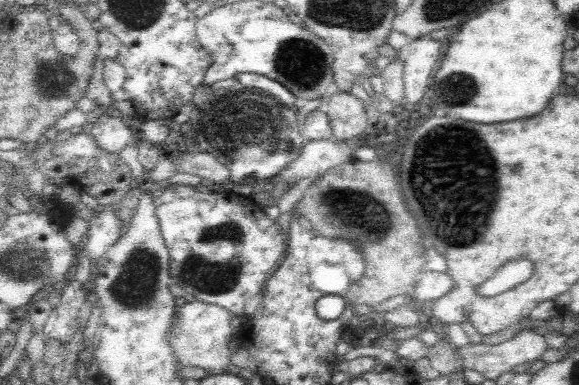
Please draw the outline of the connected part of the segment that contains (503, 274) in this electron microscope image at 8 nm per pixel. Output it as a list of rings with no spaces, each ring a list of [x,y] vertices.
[[[515,259],[505,263],[499,271],[493,274],[493,277],[483,281],[481,285],[477,285],[475,292],[481,297],[495,297],[523,283],[527,277],[531,275],[531,263],[527,259]]]

